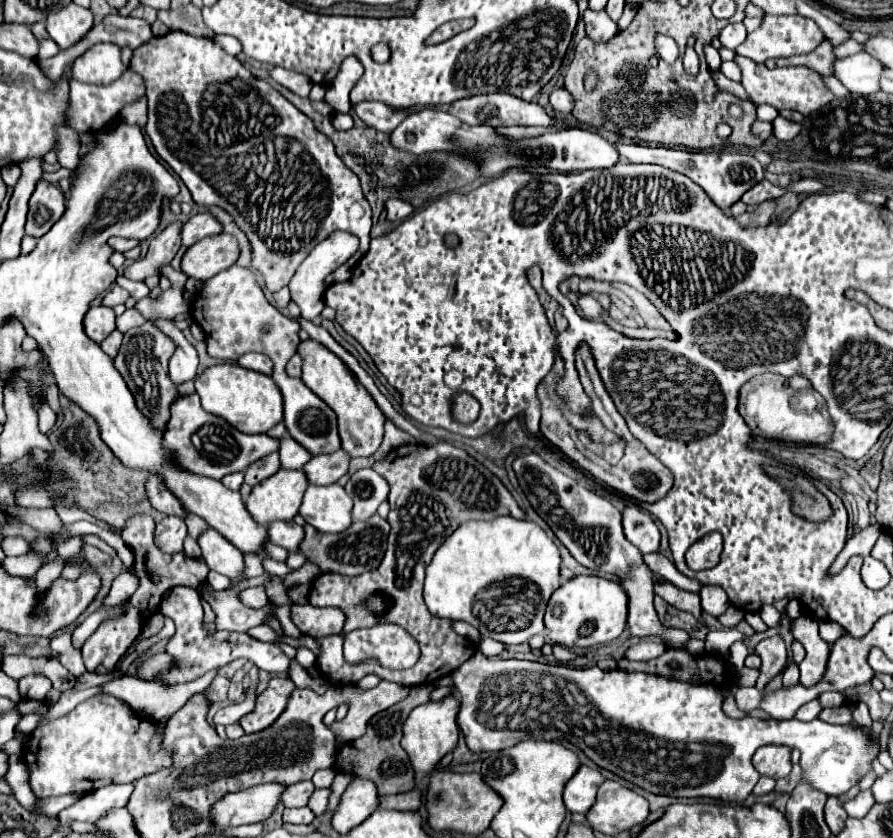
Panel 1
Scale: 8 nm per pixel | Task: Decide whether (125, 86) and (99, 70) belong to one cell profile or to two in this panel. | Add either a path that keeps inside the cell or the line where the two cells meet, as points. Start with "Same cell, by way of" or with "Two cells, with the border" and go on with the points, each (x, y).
Two cells, with the border (73, 79), (85, 84), (109, 86), (109, 84), (112, 84), (113, 82), (115, 82), (115, 80), (118, 80), (125, 73), (127, 67)

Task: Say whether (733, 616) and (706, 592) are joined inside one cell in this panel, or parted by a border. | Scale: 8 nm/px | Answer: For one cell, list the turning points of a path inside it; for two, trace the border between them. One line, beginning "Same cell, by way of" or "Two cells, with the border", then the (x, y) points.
Two cells, with the border (718, 618), (728, 609), (730, 604)

